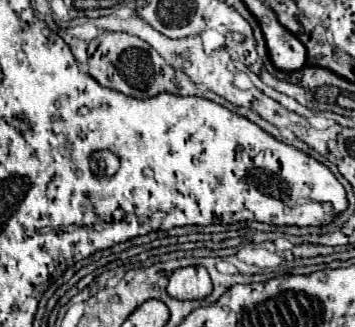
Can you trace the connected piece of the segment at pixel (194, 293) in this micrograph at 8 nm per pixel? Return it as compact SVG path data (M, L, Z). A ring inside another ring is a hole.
M189 266L171 274L167 292L177 300L203 300L213 292L213 284L203 266Z

